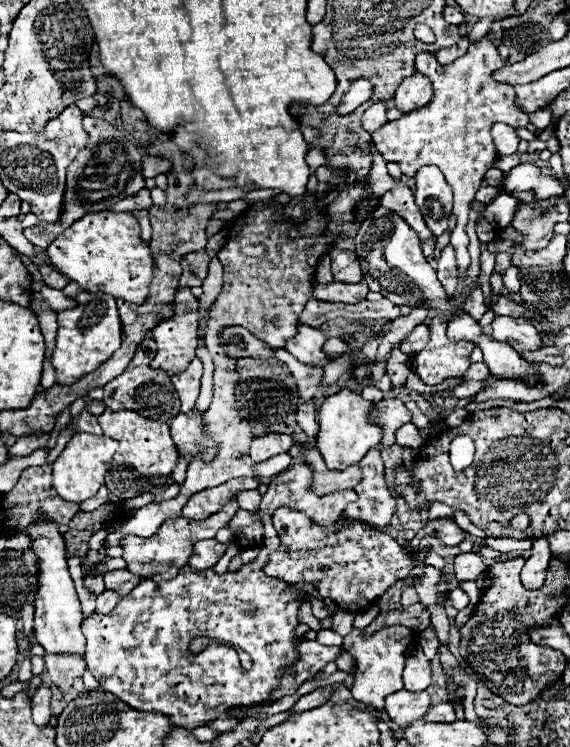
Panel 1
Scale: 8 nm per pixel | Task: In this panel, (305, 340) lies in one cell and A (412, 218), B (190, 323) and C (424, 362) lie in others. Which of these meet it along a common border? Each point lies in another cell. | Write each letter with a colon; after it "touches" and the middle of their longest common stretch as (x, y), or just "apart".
A: apart
B: apart
C: apart

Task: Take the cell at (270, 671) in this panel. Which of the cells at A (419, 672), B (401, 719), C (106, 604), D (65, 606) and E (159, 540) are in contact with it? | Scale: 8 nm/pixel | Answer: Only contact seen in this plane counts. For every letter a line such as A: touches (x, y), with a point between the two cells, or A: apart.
A: apart
B: apart
C: touches (109, 611)
D: touches (84, 635)
E: touches (165, 579)

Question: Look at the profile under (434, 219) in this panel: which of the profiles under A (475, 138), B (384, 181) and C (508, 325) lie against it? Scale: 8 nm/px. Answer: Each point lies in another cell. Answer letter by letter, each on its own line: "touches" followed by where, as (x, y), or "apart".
A: touches (445, 180)
B: apart
C: apart

